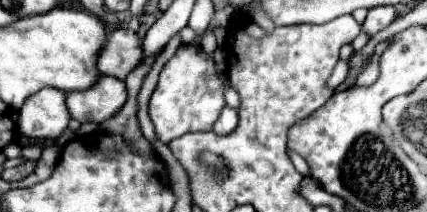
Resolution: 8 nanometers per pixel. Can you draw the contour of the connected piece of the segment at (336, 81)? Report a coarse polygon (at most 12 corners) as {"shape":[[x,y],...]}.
{"shape":[[340,61],[334,67],[328,87],[336,87],[346,79],[348,61]]}

